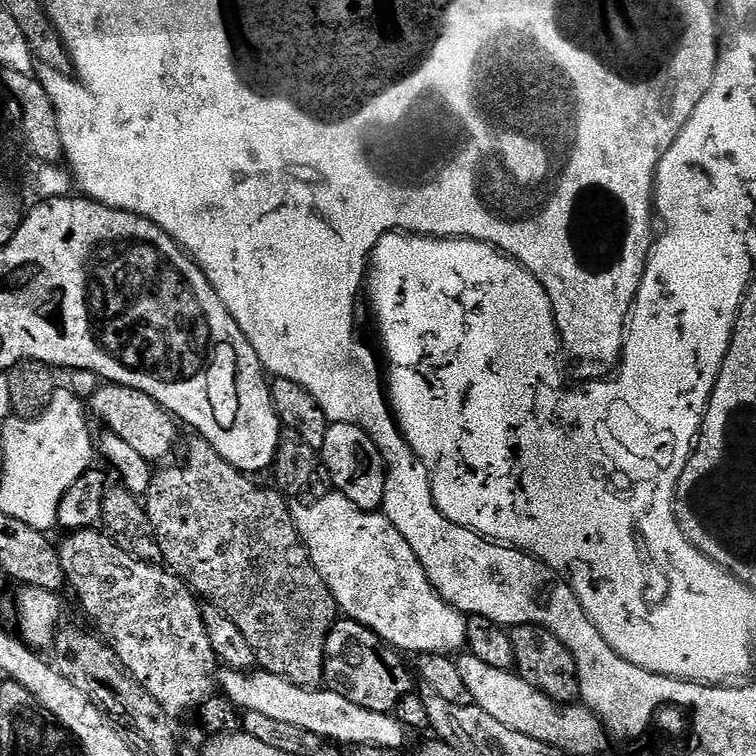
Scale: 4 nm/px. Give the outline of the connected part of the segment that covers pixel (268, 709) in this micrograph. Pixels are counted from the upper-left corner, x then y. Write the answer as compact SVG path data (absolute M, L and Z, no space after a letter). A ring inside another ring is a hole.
M263 670L221 671L218 676L218 688L230 703L244 712L267 714L270 718L274 718L274 722L286 722L289 726L299 726L303 730L310 731L311 734L321 736L324 740L335 742L340 746L365 744L383 748L403 749L405 747L406 729L395 715L354 706L354 702L342 698L342 694L300 688L278 674L270 674Z

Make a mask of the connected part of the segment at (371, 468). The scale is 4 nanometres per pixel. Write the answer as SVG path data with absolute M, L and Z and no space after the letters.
M329 424L326 442L318 452L322 457L323 471L324 468L328 471L332 479L331 487L335 491L343 494L364 512L375 512L383 505L386 490L384 459L380 457L378 446L374 446L374 442L363 430L349 424Z

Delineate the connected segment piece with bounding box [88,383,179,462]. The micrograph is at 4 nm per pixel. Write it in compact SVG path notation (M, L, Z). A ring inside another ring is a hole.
M105 383L88 400L89 411L92 411L105 423L104 426L111 432L118 434L142 458L150 462L164 460L168 450L175 444L179 427L171 413L165 411L156 400L148 394L143 394L133 387L123 387L121 384Z

